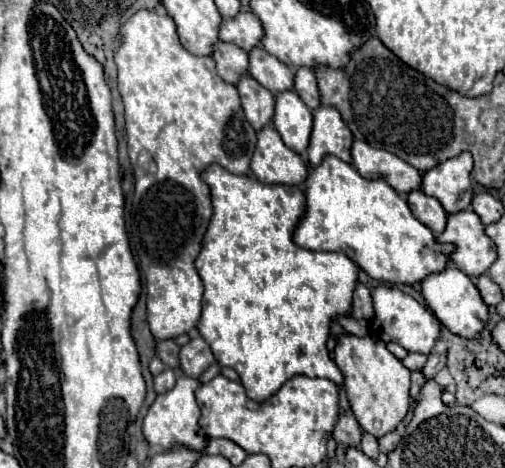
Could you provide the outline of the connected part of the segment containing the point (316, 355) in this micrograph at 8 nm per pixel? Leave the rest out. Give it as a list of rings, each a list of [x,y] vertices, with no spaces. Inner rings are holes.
[[[211,164],[203,174],[201,178],[209,184],[211,188],[211,198],[213,198],[213,218],[211,218],[211,224],[207,228],[207,234],[205,234],[205,240],[203,240],[203,248],[201,248],[201,254],[199,258],[195,260],[195,268],[203,280],[203,314],[201,314],[201,320],[199,320],[199,334],[205,338],[205,342],[211,346],[217,362],[221,366],[229,366],[233,370],[237,370],[237,374],[241,376],[241,384],[245,386],[249,398],[253,398],[255,402],[263,402],[267,398],[271,398],[289,378],[293,376],[309,376],[313,378],[313,374],[317,378],[327,378],[331,382],[335,382],[339,388],[341,406],[341,416],[347,413],[349,410],[349,403],[347,400],[345,386],[343,386],[343,374],[341,370],[337,368],[337,364],[329,358],[329,350],[327,350],[327,340],[329,340],[329,326],[331,322],[335,322],[337,316],[349,316],[351,314],[351,302],[353,302],[353,290],[357,286],[357,264],[351,262],[345,254],[339,254],[339,252],[311,252],[311,250],[305,250],[301,246],[297,246],[293,242],[293,232],[301,220],[301,214],[305,214],[305,194],[301,188],[297,186],[283,186],[283,184],[263,184],[259,182],[255,176],[237,176],[237,174],[231,174],[227,172],[223,166],[219,164]]]

